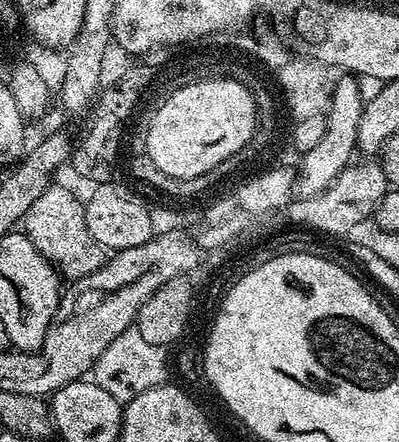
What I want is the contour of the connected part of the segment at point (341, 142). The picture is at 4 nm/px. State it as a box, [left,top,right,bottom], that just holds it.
[295,76,366,197]

